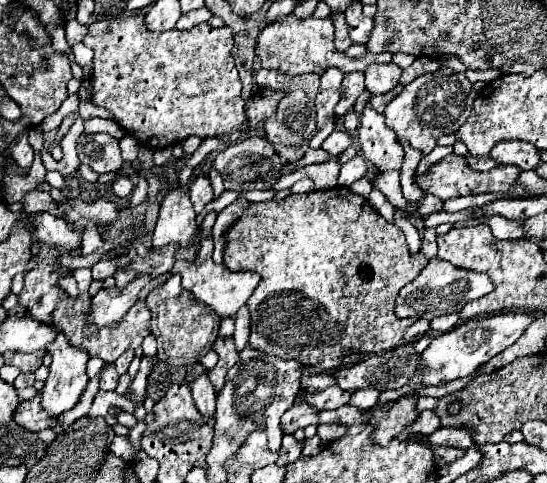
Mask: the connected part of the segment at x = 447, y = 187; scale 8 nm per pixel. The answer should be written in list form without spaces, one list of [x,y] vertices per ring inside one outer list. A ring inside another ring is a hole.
[[[447,155],[445,159],[437,161],[429,173],[425,175],[417,175],[415,183],[419,185],[419,189],[423,189],[425,193],[437,195],[439,199],[449,199],[449,197],[461,197],[461,195],[479,195],[479,193],[507,193],[509,189],[513,189],[515,181],[519,179],[521,169],[517,169],[515,165],[497,165],[495,169],[487,171],[487,173],[479,173],[467,167],[467,161],[463,155]]]

